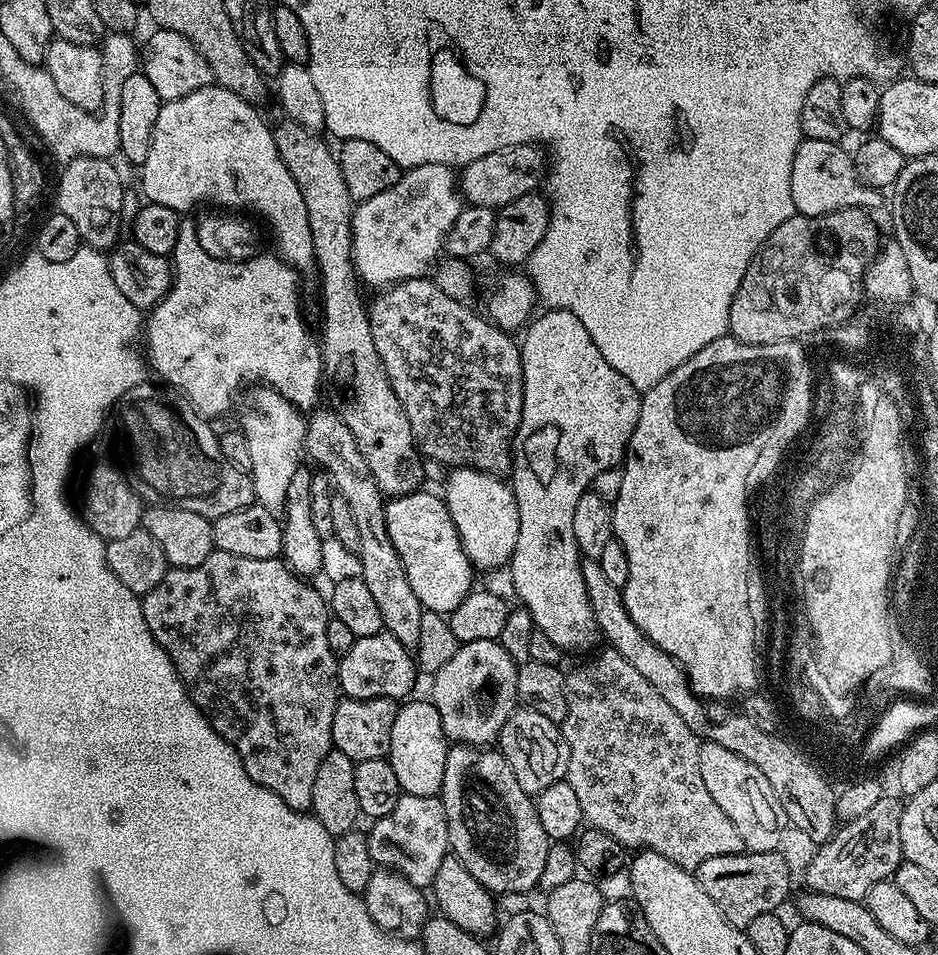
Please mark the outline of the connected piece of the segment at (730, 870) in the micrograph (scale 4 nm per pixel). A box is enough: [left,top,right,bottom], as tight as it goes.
[695,852,794,929]

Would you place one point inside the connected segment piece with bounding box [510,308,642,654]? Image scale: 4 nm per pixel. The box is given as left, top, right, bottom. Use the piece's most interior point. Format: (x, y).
(578, 413)

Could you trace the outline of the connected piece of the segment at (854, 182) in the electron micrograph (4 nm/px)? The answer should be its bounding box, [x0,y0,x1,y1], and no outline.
[790,139,881,216]

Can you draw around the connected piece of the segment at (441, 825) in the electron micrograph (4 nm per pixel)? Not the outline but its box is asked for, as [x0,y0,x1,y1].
[366,794,450,890]

